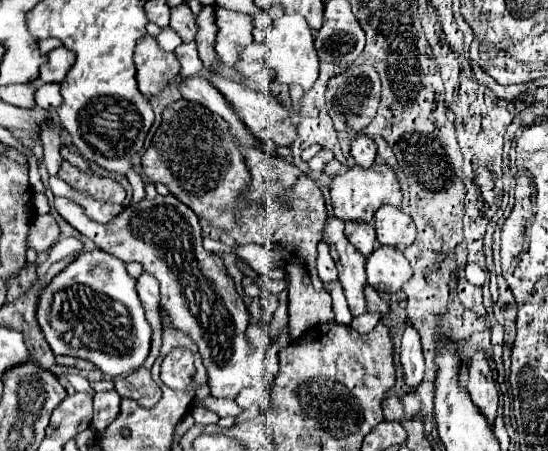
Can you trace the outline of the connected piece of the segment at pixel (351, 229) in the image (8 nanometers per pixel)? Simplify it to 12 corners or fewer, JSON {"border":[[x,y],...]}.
{"border":[[347,222],[345,236],[363,256],[375,248],[369,222]]}

